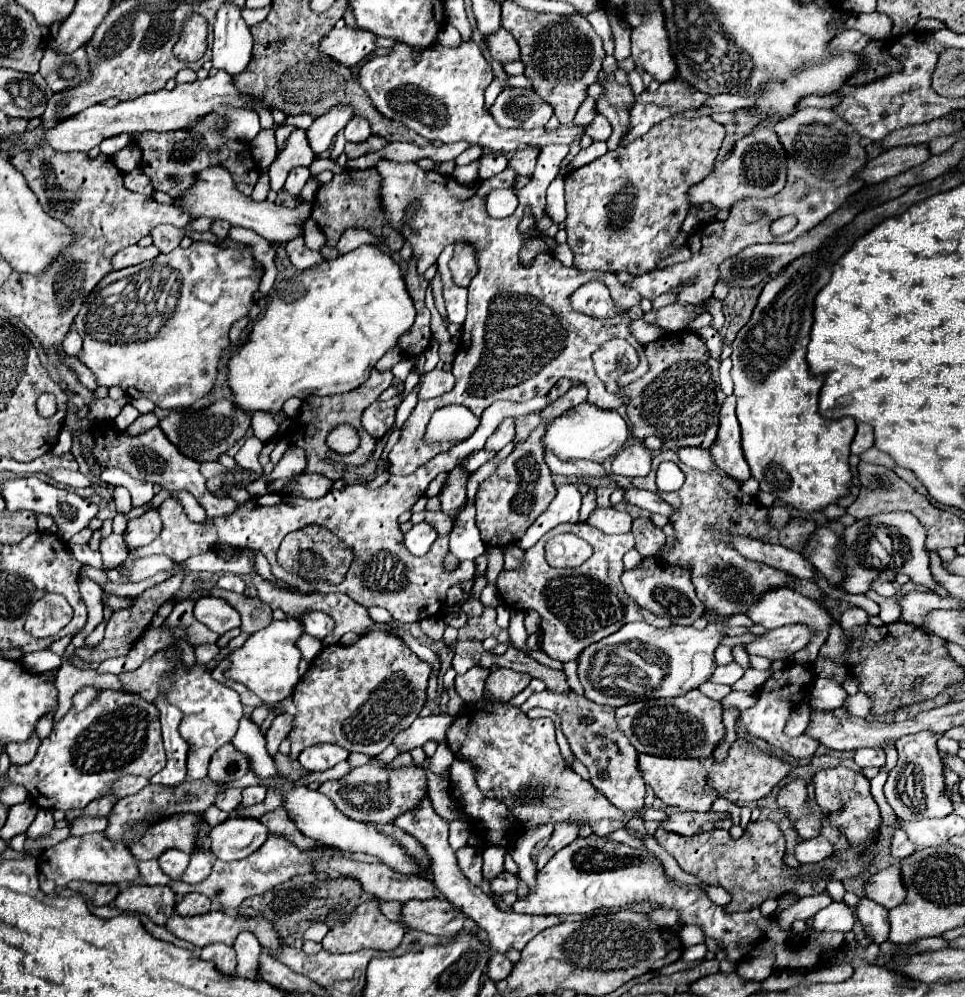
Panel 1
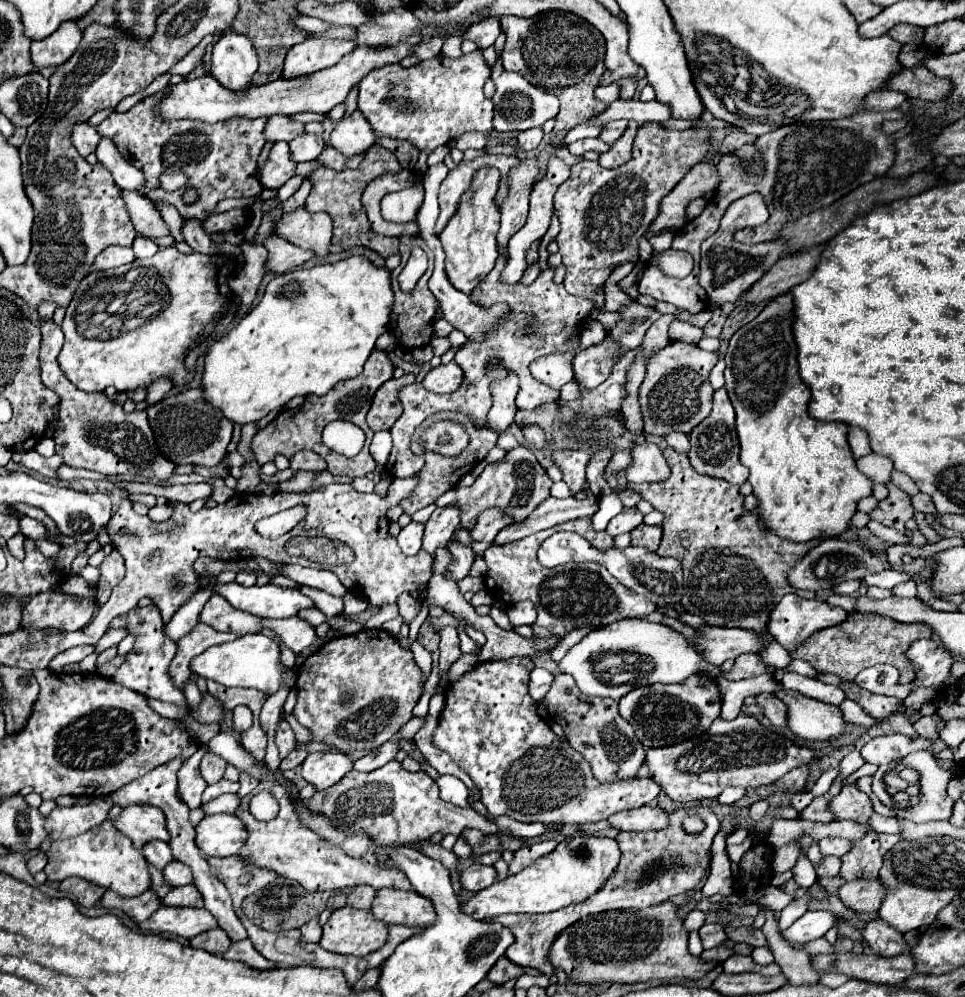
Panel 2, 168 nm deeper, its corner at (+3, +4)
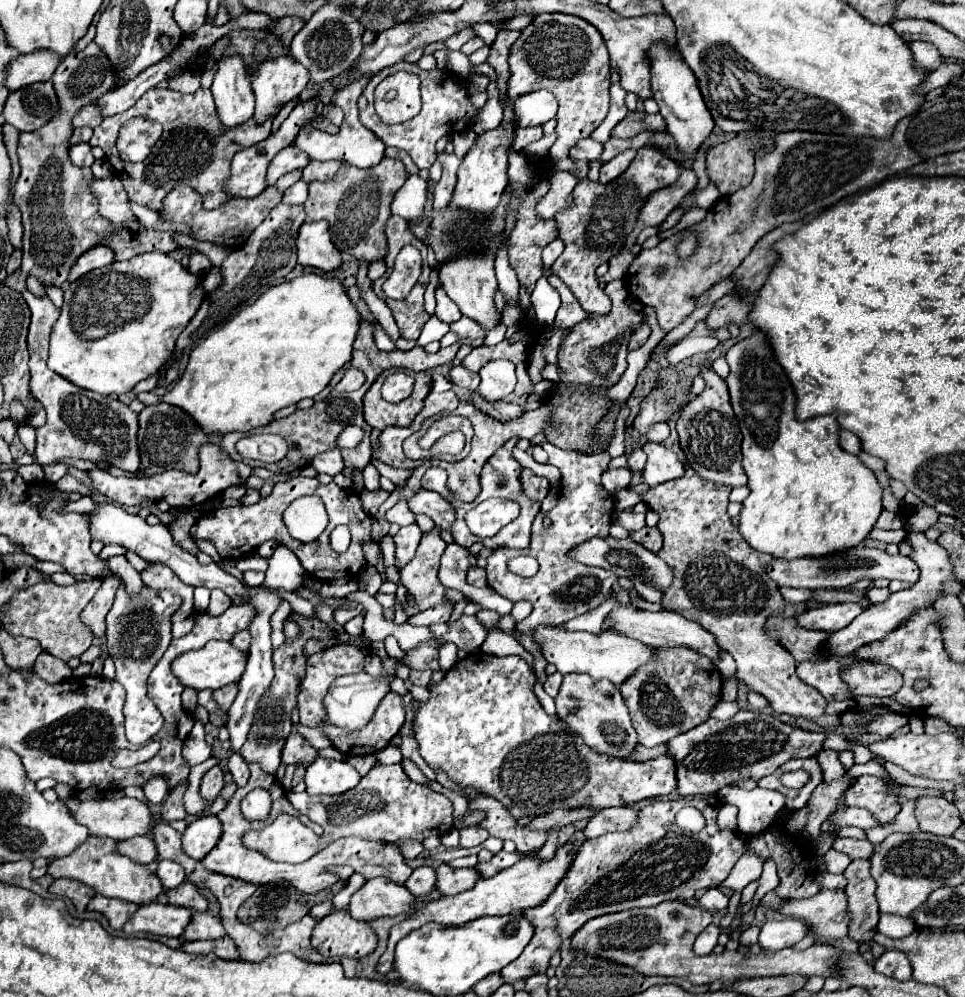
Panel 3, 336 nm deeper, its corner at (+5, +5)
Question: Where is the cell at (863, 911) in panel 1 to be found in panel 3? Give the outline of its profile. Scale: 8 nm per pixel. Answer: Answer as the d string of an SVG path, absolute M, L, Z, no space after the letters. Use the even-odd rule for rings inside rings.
M884 950L884 954L874 962L874 970L886 976L892 976L896 980L910 980L912 978L912 968L910 960L902 950Z

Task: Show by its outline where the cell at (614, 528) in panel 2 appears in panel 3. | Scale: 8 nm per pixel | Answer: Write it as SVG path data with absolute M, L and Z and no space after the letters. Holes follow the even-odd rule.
M624 510L624 512L616 512L614 518L612 518L614 524L626 528L626 530L638 530L638 528L644 528L646 522L644 522L644 514L636 514L632 510Z

